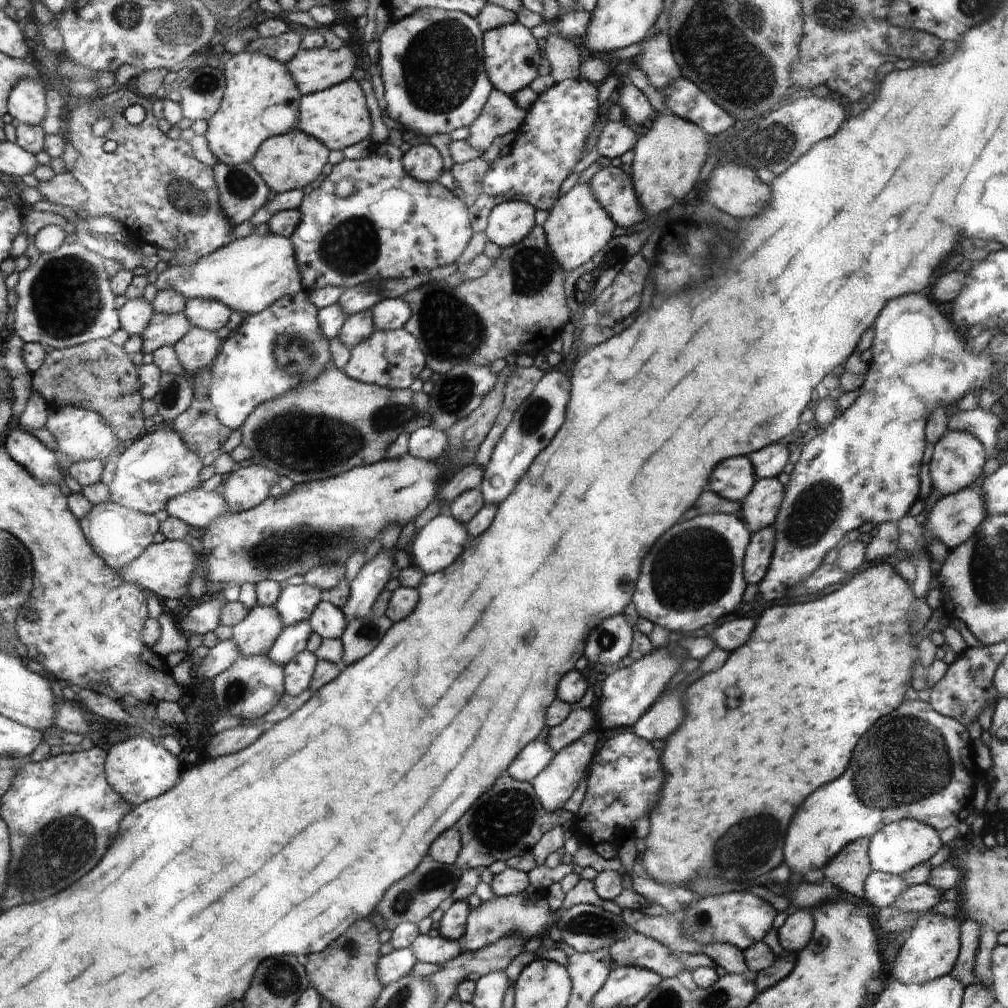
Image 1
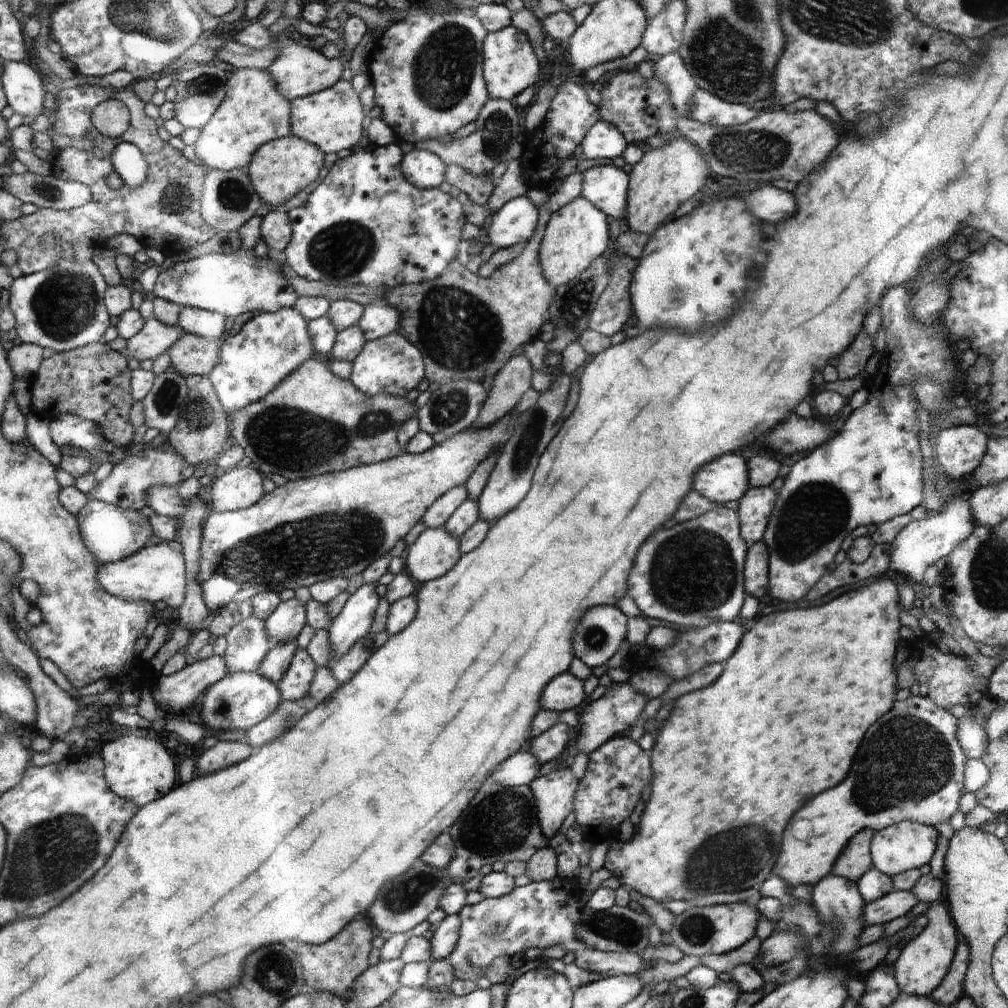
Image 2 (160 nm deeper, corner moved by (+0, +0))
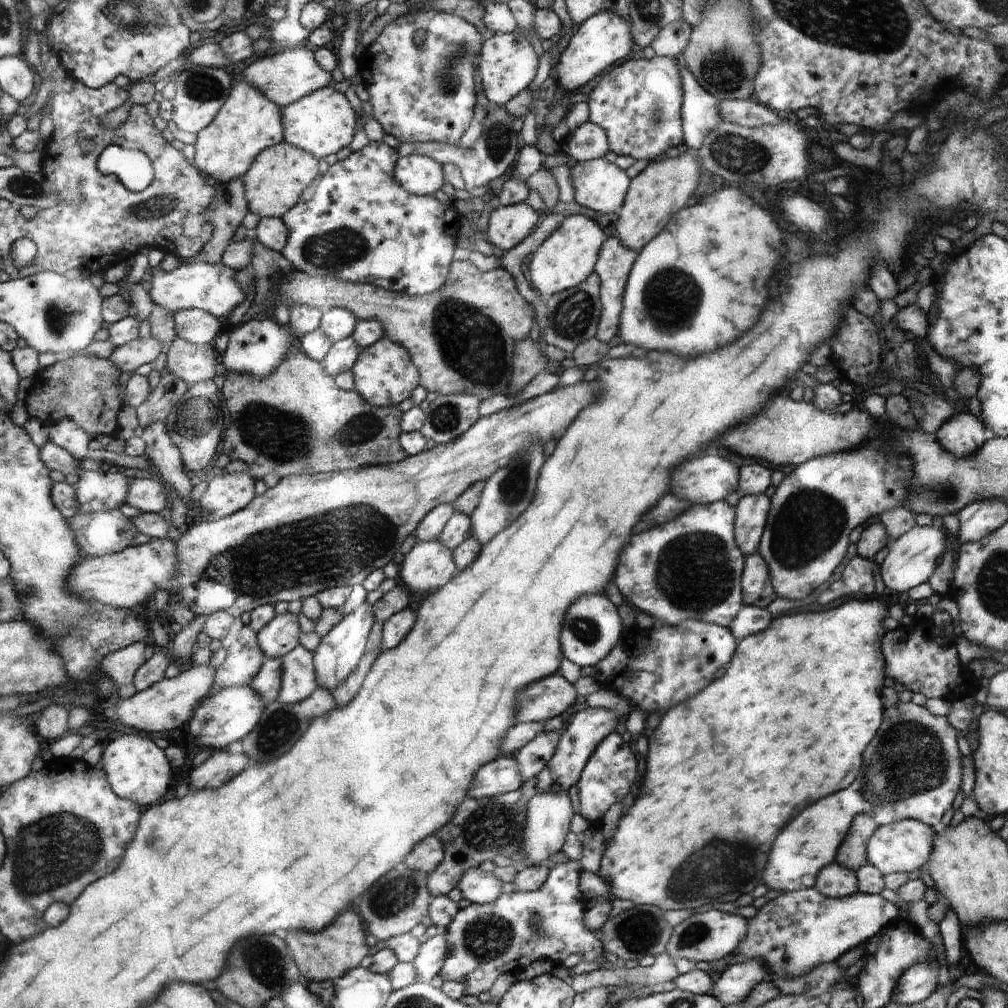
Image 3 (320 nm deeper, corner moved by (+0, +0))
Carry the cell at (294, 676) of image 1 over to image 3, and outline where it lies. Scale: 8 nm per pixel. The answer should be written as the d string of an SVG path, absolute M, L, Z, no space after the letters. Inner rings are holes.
M301 644L294 647L282 658L284 664L284 682L277 701L293 705L308 699L317 690L317 673L314 668L314 655Z

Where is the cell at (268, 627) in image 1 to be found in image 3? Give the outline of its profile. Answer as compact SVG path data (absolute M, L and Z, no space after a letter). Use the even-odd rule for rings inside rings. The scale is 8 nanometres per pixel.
M245 625L236 642L227 648L224 662L217 668L216 687L250 686L265 662L257 633Z

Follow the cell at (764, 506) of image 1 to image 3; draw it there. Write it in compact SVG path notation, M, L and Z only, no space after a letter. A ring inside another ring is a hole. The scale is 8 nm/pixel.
M766 493L742 495L738 511L738 548L753 555L760 550L761 536L765 532L772 500Z

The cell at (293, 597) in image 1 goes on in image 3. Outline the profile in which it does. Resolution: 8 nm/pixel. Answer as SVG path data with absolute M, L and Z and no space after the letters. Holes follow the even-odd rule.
M286 610L257 632L258 646L266 659L284 658L300 644L300 634L297 615Z

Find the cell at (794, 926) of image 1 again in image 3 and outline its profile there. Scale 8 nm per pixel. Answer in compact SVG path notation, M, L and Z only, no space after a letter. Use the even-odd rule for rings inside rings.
M746 960L744 963L734 963L722 972L714 983L711 994L717 997L724 1007L742 1003L759 983L771 979L771 973L764 962Z

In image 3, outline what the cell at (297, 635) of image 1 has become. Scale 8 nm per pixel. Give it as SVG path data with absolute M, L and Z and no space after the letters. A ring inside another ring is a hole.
M282 658L265 659L261 670L253 680L250 688L262 698L264 708L273 703L281 694L281 684L284 682L284 664Z

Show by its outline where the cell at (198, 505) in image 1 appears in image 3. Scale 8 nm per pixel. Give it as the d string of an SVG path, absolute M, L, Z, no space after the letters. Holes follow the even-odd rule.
M153 476L147 478L129 478L129 494L126 503L141 513L161 513L168 501L164 493L163 481Z

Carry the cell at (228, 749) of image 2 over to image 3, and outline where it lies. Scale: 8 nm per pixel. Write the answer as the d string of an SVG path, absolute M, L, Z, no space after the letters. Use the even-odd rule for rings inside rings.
M228 749L216 750L212 756L208 758L198 768L190 773L189 782L192 784L190 789L202 790L202 788L220 788L224 786L232 776L240 774L244 768L248 766L248 758L244 754L234 754Z

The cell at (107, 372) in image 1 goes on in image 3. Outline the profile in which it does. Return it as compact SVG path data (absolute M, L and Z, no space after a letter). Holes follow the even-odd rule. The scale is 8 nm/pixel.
M86 352L77 353L71 357L60 357L56 364L45 369L40 375L39 389L37 394L32 396L30 411L35 415L41 415L42 420L51 425L66 418L76 420L91 437L94 434L114 434L114 430L116 430L116 412L120 410L118 378L120 378L120 368L114 366L109 359L90 356Z

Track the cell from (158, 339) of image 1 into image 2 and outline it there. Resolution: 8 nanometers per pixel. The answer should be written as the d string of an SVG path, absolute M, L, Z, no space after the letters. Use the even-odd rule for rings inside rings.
M151 318L145 321L145 327L138 335L128 340L128 345L124 350L126 356L130 356L134 364L150 359L156 359L160 354L169 351L178 338L181 329L179 326L169 326L158 320Z

